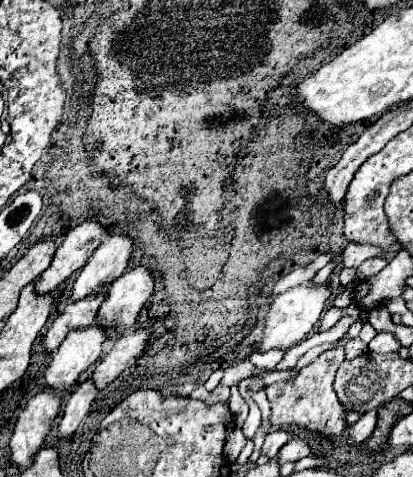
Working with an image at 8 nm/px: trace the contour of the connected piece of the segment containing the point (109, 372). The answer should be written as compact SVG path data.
M138 329L134 333L122 335L114 343L114 347L110 349L110 353L106 353L98 361L98 365L96 365L96 369L94 369L92 377L90 377L90 381L96 385L96 389L104 389L124 369L128 369L134 363L134 359L144 351L148 337L150 337L148 329Z

